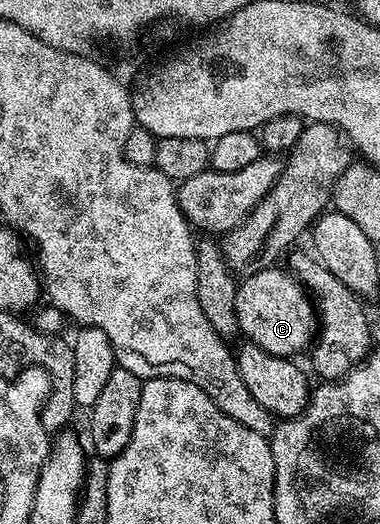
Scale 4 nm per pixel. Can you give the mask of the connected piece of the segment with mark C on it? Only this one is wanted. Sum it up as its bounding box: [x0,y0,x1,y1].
[236,268,318,358]

